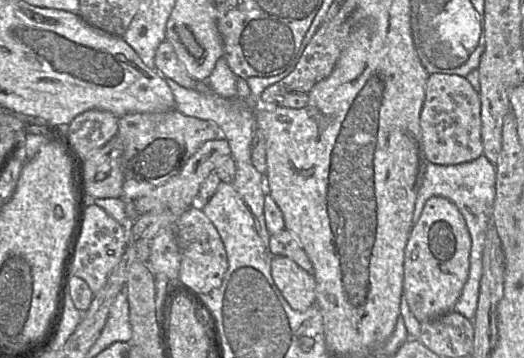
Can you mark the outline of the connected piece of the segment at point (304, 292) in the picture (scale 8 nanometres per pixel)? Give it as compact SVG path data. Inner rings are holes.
M273 256L271 275L282 296L292 309L306 311L316 302L316 281L286 256Z

